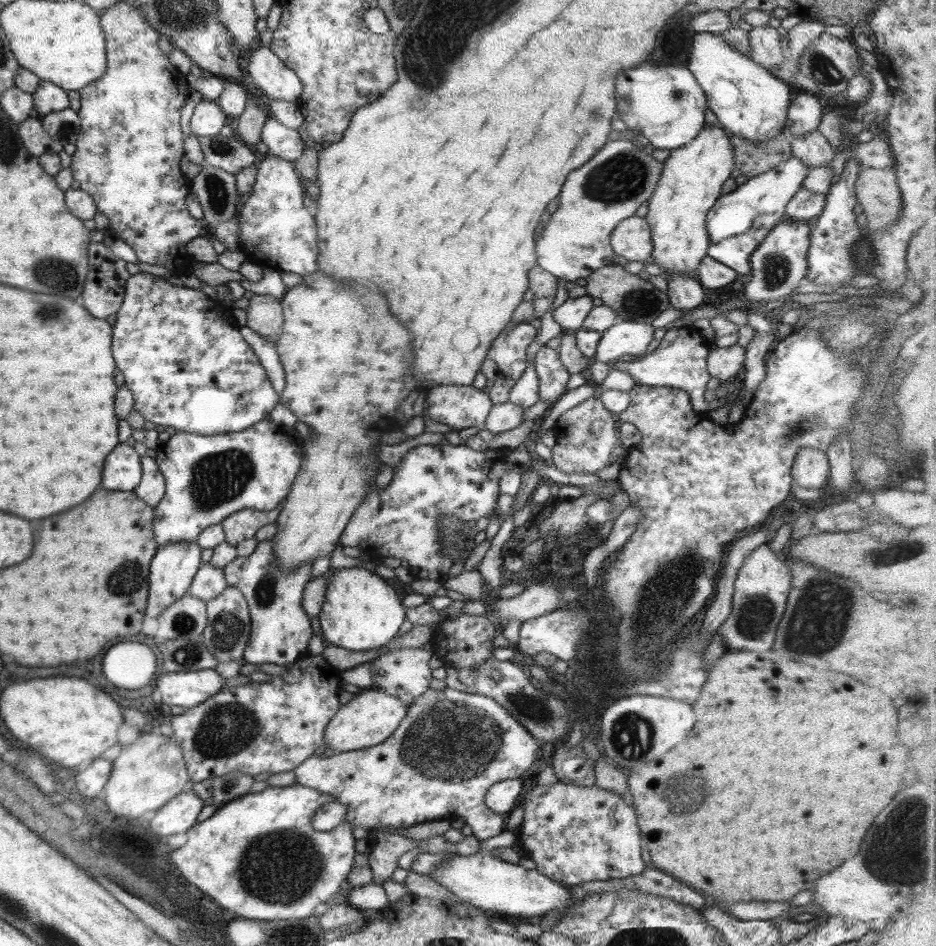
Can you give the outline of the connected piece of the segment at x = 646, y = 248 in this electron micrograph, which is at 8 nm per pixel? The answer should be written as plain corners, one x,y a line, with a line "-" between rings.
632,215
619,222
612,231
611,245
615,254
624,256
629,262
648,263
652,256
653,242
646,217

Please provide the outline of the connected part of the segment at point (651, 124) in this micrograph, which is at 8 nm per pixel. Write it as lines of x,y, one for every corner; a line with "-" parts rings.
644,62
632,70
624,70
616,78
616,100
618,100
618,114
637,139
638,144
647,149
671,150
686,146
694,141
705,125
704,116
707,98
704,89
698,84
688,67
681,65
656,66

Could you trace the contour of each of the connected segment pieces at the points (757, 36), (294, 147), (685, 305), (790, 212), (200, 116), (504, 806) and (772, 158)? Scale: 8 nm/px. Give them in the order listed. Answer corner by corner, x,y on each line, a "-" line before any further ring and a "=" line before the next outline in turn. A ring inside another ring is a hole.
769,26
752,27
750,36
750,54
748,56
758,62
762,68
770,69
784,62
781,40
783,36
778,34
776,28
=
273,116
267,118
260,140
267,146
269,156
280,156
294,163
302,158
306,147
298,131
286,128
=
674,273
672,275
665,274
667,280
667,293
670,307
684,311
687,313
700,307
704,302
704,287
699,283
698,279
692,279
688,275
680,275
=
806,187
800,188
786,205
786,215
794,221
807,221
813,223
822,214
826,204
827,195
810,191
=
203,99
190,119
192,134
196,137
217,136
230,119
215,101
=
508,779
494,783
484,797
489,810
495,814
511,813
518,805
518,796
522,792
521,779
=
787,128
768,143
754,145
745,139
734,137
726,130
734,151
735,168
749,178
772,170
787,158
792,157
792,148

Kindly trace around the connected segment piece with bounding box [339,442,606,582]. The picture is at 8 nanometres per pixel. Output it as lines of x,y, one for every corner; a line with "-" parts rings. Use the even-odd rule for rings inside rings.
521,443
514,450
486,450
476,451
465,445
419,445
410,449
394,469
393,479
390,485
378,490
374,480
368,482
368,494
364,497
362,504
354,511
350,522
348,522
343,534
339,538
344,547
352,546
364,550
364,553
381,559
394,556
400,558
401,562
406,562
409,570
418,577
430,580
446,580
446,574
453,565
452,558
446,557
442,551
442,539
438,533
440,516
450,516
460,522
477,521
480,518
491,518
497,512
497,502
499,493
500,478
513,469
522,476
526,476
529,471
537,474
539,479
544,478
546,484
560,487
565,484
570,486
598,487
604,485
595,474
565,474
544,461
536,458
534,451
529,450
527,443

